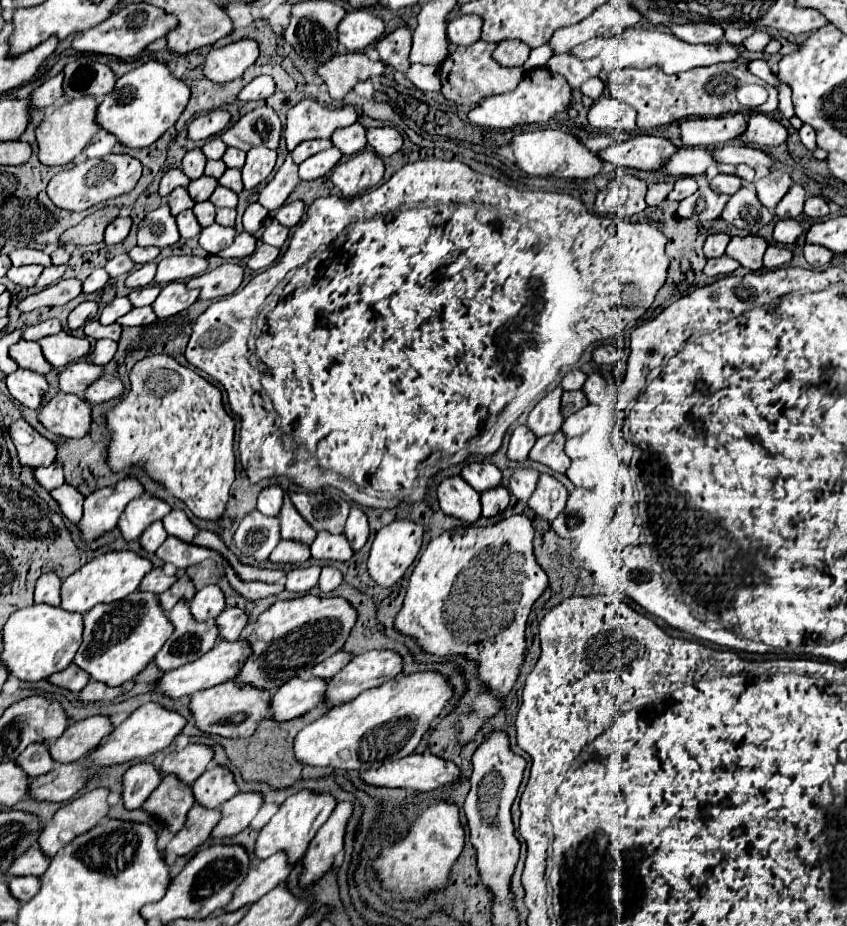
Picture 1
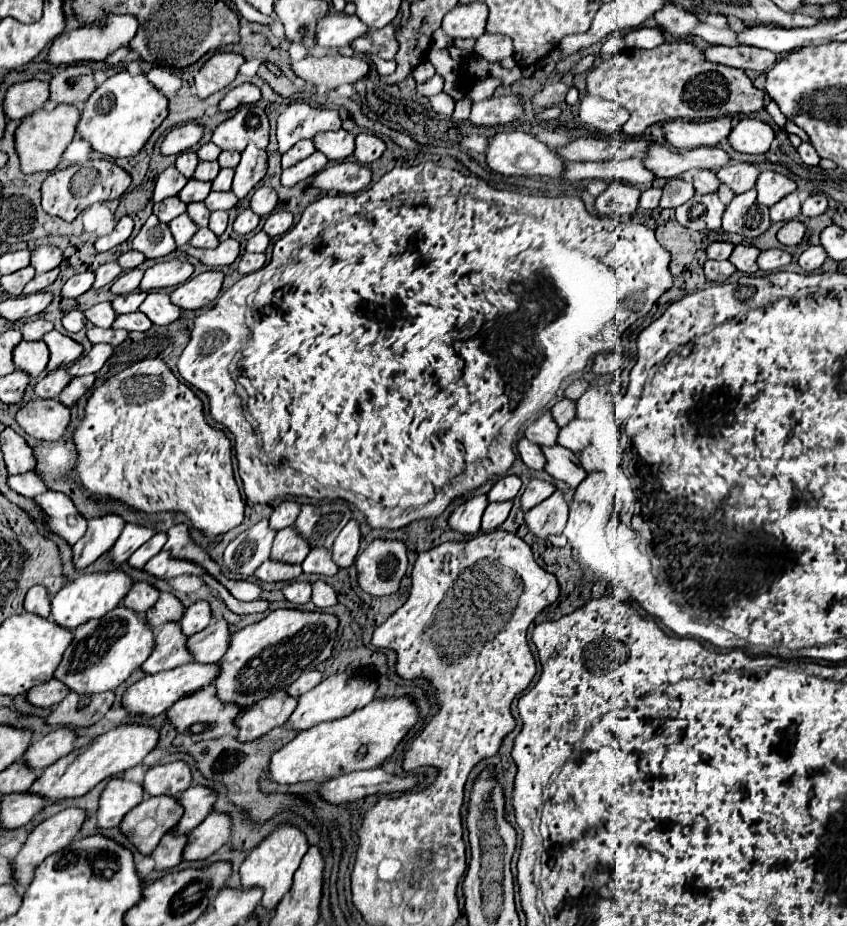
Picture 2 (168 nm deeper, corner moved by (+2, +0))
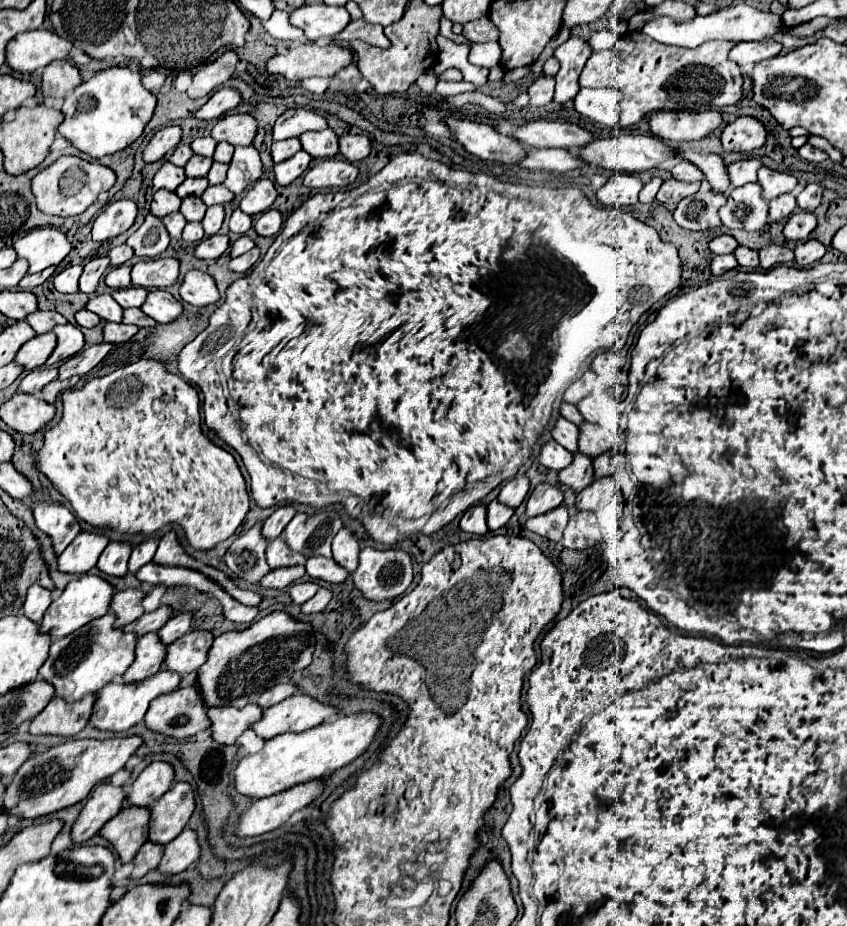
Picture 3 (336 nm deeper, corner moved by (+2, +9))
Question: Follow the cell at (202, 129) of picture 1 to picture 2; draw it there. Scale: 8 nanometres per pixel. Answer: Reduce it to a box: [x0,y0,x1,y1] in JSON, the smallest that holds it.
[160,124,202,156]

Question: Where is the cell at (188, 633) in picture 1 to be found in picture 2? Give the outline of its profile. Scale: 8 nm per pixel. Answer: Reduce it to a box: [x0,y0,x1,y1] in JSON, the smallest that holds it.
[142,624,190,674]

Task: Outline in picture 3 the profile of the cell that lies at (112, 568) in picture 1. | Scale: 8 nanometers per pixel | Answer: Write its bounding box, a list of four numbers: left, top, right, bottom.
[42,573,116,639]

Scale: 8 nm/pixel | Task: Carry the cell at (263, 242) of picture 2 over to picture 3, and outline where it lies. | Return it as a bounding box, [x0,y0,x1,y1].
[230,235,254,257]

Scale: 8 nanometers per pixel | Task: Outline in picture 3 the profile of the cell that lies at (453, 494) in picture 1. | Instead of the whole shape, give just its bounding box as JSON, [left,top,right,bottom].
[460,503,488,535]

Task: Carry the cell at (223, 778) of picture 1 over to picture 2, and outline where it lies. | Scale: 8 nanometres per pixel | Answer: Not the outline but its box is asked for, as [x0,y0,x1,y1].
[170,786,216,836]

